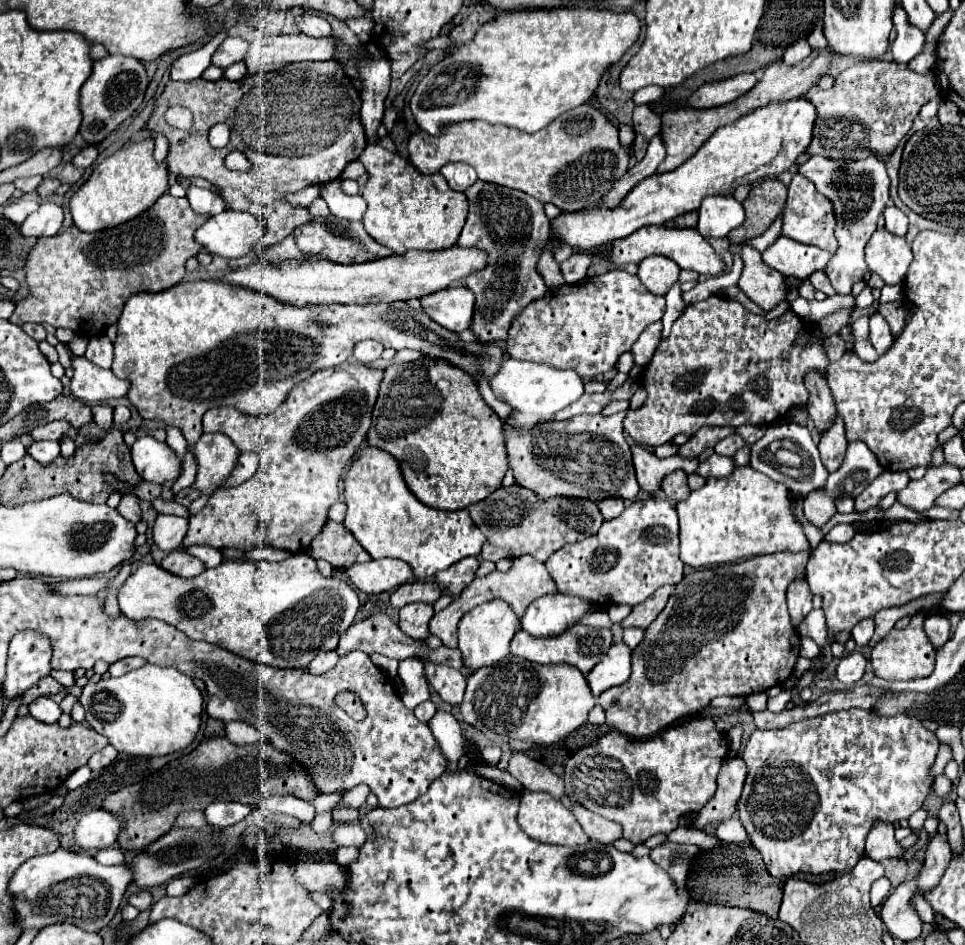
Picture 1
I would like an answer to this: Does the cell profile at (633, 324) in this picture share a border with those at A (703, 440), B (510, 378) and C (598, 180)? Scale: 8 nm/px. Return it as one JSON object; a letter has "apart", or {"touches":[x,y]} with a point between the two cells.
{"A":"apart","B":{"touches":[548,364]},"C":"apart"}

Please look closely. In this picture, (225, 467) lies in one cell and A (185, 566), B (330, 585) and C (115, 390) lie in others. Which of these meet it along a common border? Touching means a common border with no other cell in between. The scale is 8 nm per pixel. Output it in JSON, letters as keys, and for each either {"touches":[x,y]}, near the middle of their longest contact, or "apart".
{"A":"apart","B":"apart","C":"apart"}

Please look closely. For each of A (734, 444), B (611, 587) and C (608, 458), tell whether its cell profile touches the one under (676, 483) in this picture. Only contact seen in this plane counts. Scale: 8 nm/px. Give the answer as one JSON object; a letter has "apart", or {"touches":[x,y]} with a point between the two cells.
{"A":"apart","B":{"touches":[668,498]},"C":"apart"}

